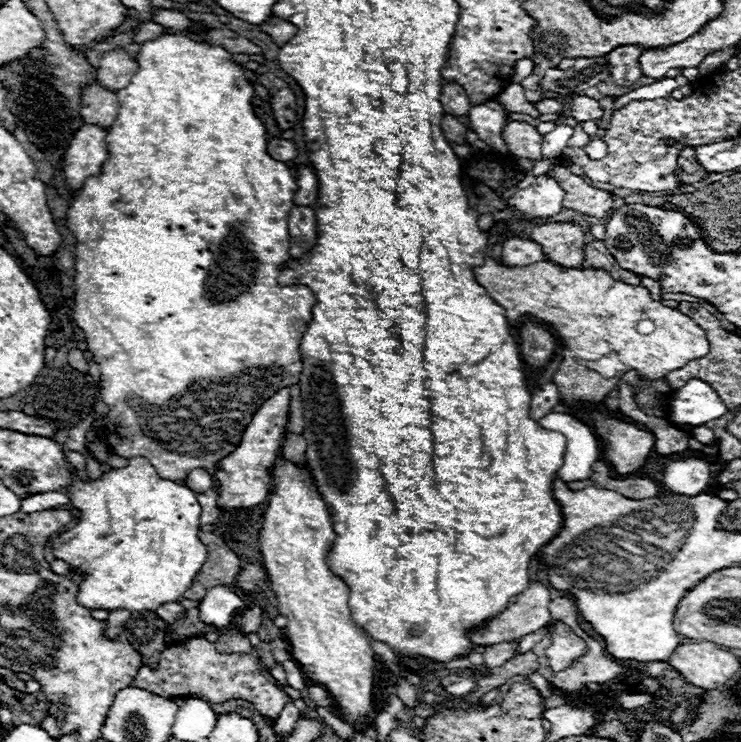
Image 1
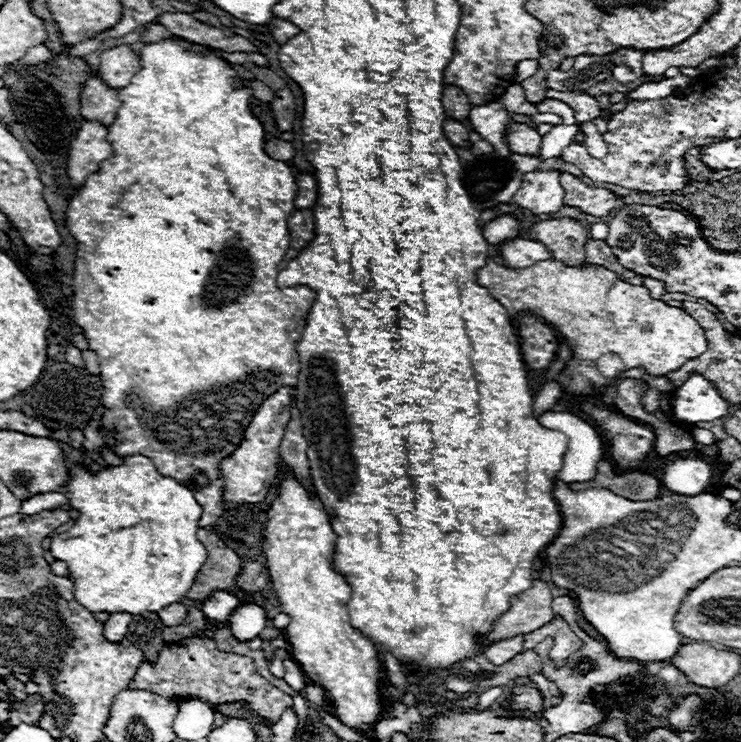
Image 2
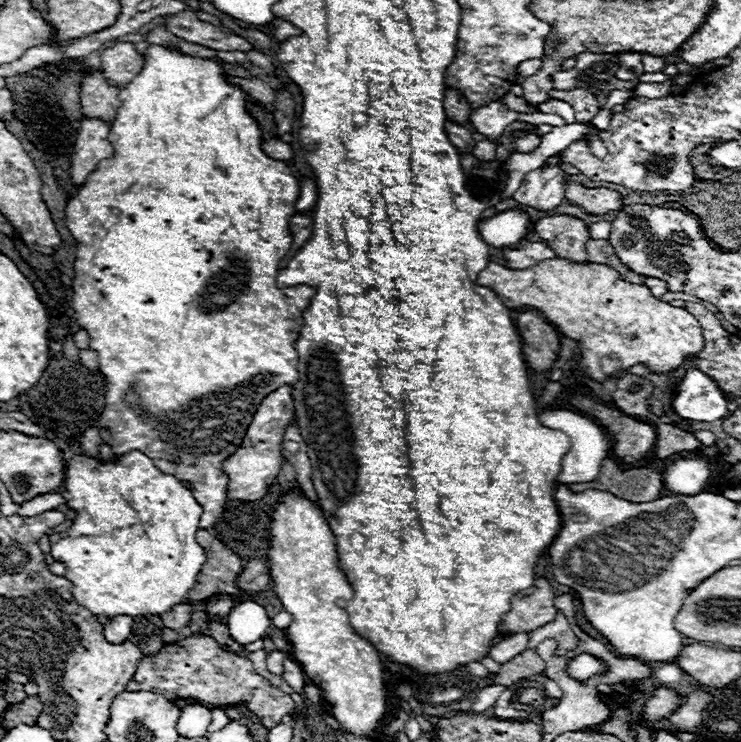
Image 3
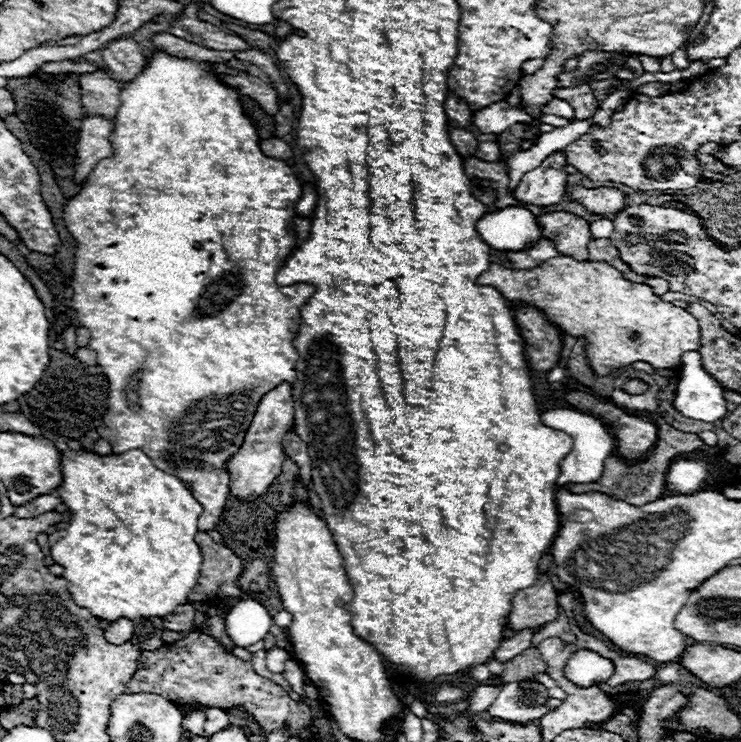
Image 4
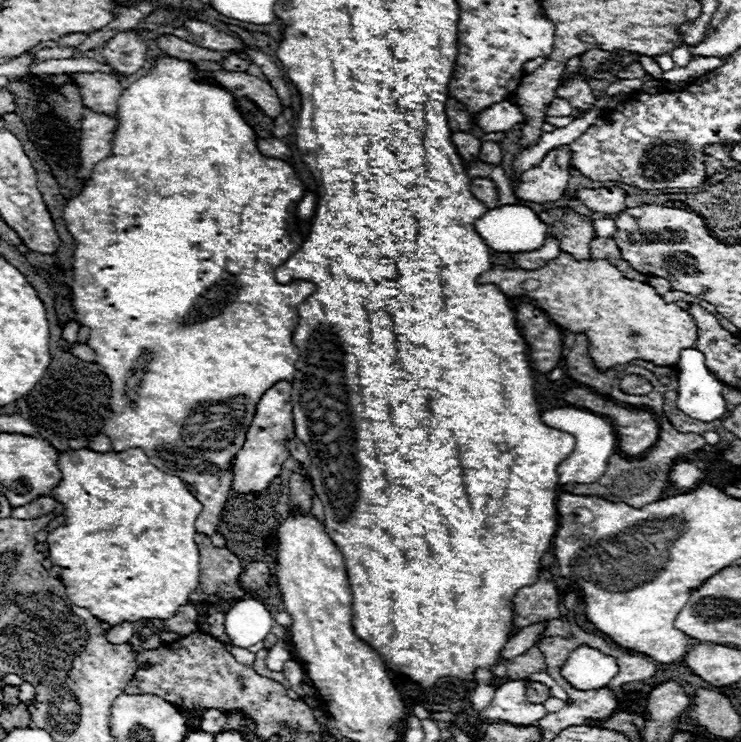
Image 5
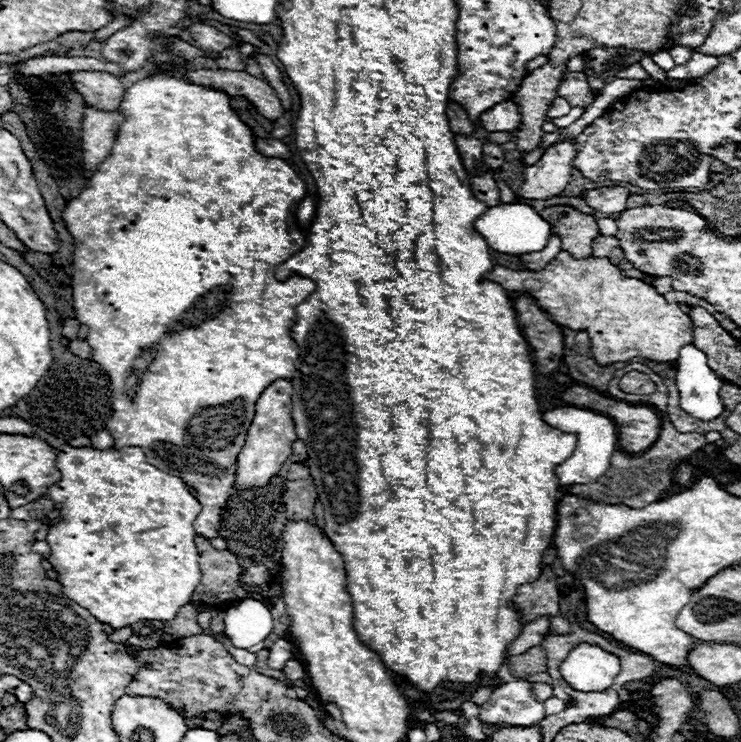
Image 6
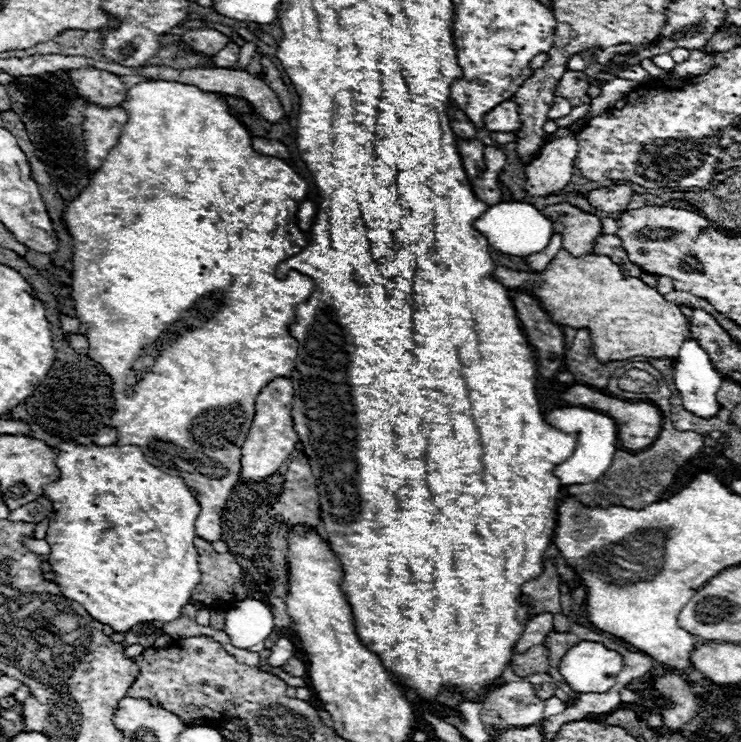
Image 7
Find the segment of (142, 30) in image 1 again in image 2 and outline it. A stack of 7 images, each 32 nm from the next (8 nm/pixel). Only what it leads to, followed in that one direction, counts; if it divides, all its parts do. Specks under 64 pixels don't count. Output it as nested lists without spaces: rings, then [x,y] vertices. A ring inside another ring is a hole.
[[[152,24],[146,32],[140,34],[142,42],[158,42],[158,40],[168,40],[168,38],[174,38],[174,36],[160,24]]]

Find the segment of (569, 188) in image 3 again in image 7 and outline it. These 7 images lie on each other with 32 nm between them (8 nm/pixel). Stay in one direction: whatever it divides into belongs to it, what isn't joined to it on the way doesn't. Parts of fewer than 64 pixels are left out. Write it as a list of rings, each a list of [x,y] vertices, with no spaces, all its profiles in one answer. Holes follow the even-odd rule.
[[[608,186],[588,192],[588,202],[604,212],[624,212],[634,192],[628,186]]]

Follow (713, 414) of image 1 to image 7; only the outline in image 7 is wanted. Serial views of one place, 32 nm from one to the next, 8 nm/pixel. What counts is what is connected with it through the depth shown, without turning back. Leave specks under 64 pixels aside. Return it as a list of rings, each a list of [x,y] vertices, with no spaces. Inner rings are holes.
[[[694,338],[686,340],[680,346],[680,352],[674,360],[674,386],[678,388],[684,400],[684,408],[702,418],[714,416],[720,410],[720,404],[716,402],[716,392],[722,386],[722,382],[724,382],[724,376],[712,366],[708,352],[702,350]]]

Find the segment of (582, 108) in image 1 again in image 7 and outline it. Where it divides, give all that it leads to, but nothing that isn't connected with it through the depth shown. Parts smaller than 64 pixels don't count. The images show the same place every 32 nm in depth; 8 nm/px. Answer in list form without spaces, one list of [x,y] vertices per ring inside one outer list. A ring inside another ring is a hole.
[[[566,70],[554,94],[570,100],[572,106],[580,106],[580,104],[590,104],[590,98],[586,96],[586,88],[588,88],[588,76],[584,72]]]

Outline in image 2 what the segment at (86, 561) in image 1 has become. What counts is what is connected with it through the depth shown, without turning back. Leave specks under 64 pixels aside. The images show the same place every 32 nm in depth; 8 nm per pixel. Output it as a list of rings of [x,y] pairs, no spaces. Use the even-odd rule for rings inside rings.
[[[142,454],[124,456],[122,466],[108,466],[98,474],[90,474],[88,464],[72,462],[68,476],[62,492],[80,516],[68,532],[52,536],[50,552],[56,560],[68,564],[68,578],[74,582],[76,600],[90,612],[106,614],[160,612],[170,604],[182,602],[206,560],[206,550],[196,540],[202,506],[196,502],[194,492],[170,476],[160,476],[152,460]]]

